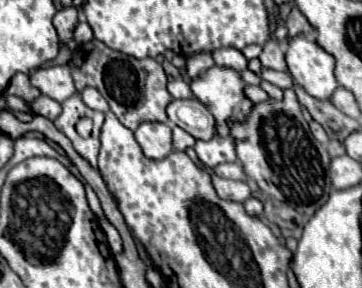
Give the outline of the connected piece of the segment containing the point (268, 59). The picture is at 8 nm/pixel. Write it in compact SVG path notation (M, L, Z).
M271 38L271 40L263 46L263 68L285 70L285 72L287 72L285 52L283 52L283 48L275 42L275 38Z

